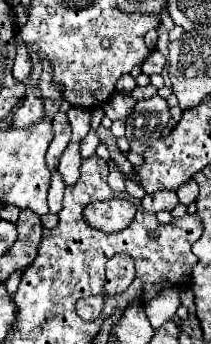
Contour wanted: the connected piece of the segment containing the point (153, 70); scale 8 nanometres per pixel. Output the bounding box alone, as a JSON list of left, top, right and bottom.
[142,54,166,76]

